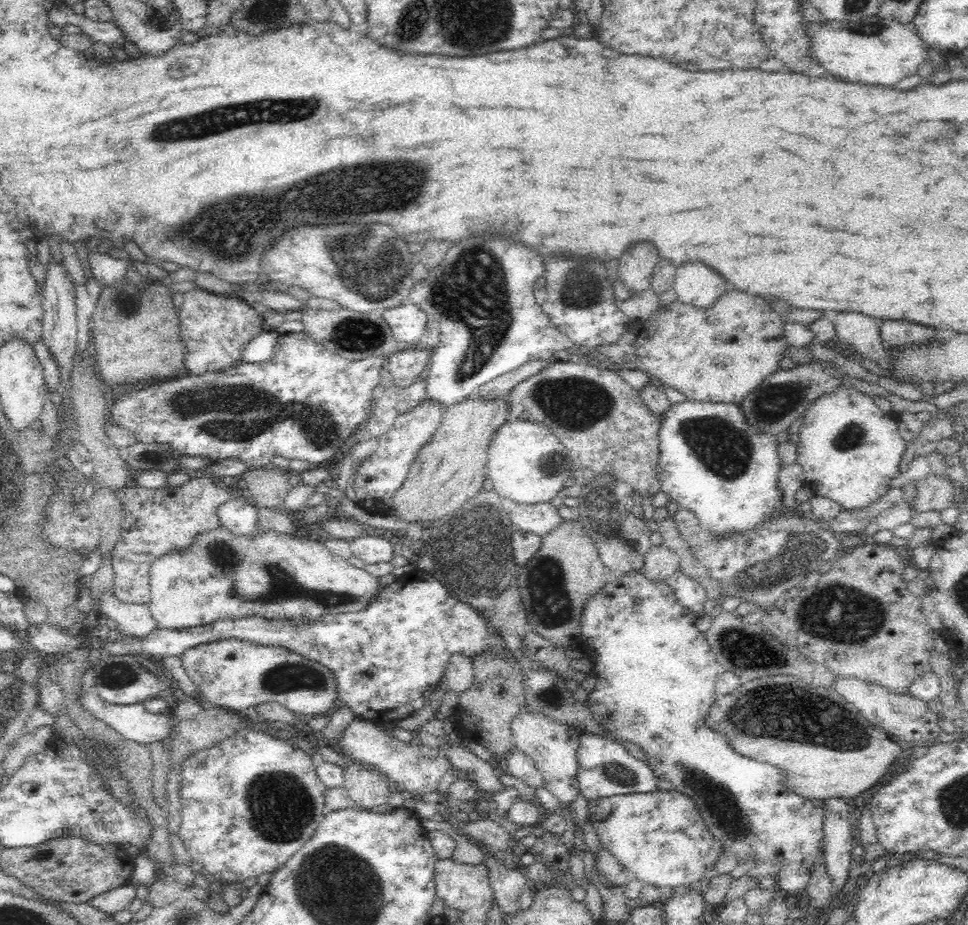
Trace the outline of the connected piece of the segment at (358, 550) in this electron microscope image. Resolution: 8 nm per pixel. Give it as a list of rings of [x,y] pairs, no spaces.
[[[366,533],[349,541],[349,549],[352,552],[351,556],[359,558],[364,564],[380,564],[392,560],[393,542],[389,534]]]

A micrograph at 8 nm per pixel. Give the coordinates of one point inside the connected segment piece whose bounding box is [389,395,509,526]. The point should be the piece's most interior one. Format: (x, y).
(448, 471)

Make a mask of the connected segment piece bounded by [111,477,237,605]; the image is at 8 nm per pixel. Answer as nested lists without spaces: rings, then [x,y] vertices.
[[[196,477],[179,487],[168,486],[166,489],[147,489],[131,482],[124,488],[122,496],[126,517],[121,525],[121,538],[111,552],[115,574],[114,595],[120,602],[149,605],[151,562],[173,550],[190,546],[194,537],[202,531],[218,528],[221,525],[218,506],[236,498],[237,493],[228,486],[220,486],[213,478]]]

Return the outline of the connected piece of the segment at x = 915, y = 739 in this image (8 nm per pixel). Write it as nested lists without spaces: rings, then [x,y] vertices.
[[[836,676],[833,689],[850,702],[864,715],[870,723],[881,726],[882,731],[891,737],[906,742],[922,745],[934,742],[942,732],[938,720],[940,716],[928,709],[928,703],[914,698],[911,694],[892,693],[883,686],[870,684],[860,679]]]

